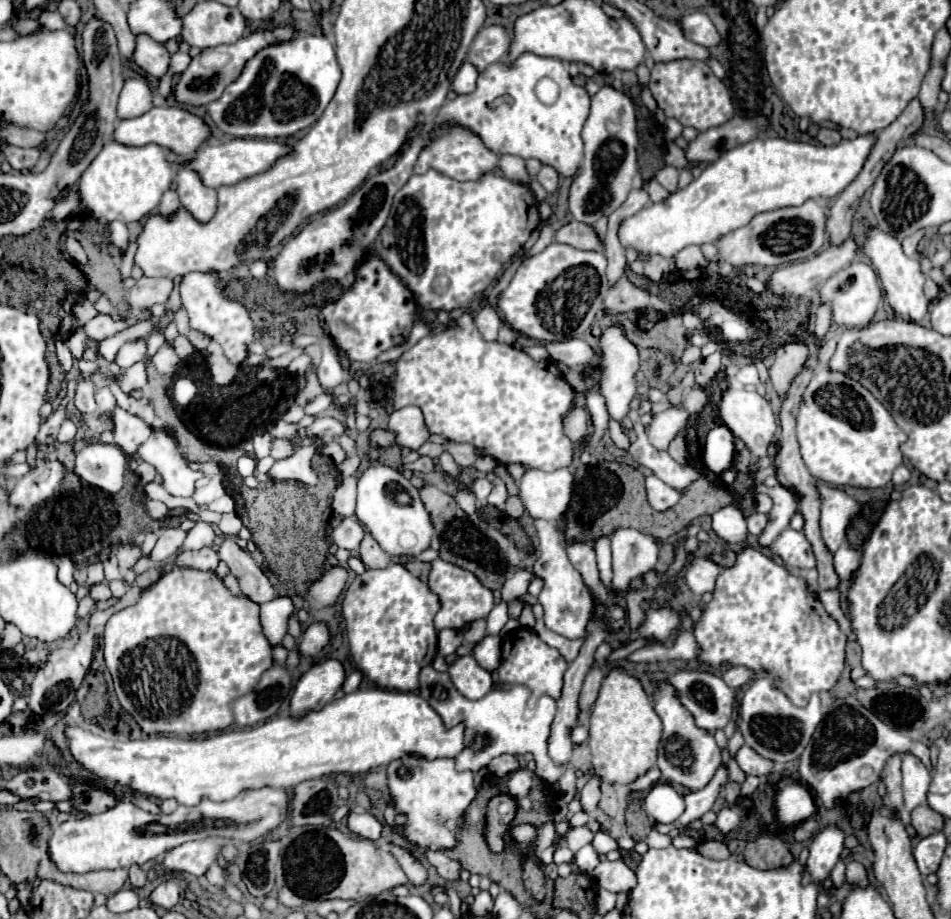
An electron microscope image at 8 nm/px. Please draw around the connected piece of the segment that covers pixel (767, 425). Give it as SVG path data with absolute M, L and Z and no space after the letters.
M729 388L723 392L723 398L719 402L719 414L723 424L733 432L735 438L743 440L747 450L755 456L755 458L763 458L767 456L769 444L775 436L777 430L777 418L769 406L769 402L757 394L755 390L737 390L737 388Z

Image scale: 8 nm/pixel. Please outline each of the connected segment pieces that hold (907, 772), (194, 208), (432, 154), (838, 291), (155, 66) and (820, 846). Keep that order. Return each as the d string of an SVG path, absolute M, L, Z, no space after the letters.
M907 752L903 756L903 798L905 808L911 812L913 808L925 804L925 792L929 790L931 772L925 768L925 764Z
M185 160L177 164L175 184L181 198L181 206L185 210L189 210L201 222L213 218L213 212L217 210L217 190L207 188L201 176L195 170L187 168Z
M449 128L449 132L437 132L433 140L429 142L429 148L421 152L413 174L425 174L429 168L443 172L455 180L475 180L477 176L483 176L485 172L493 172L497 168L497 154L489 152L479 136L473 136L473 132L465 132L465 128Z
M853 262L833 278L829 278L821 288L821 302L829 302L833 308L833 322L839 326L859 326L863 328L875 316L881 302L881 286L875 270L865 262Z
M137 36L137 48L133 54L133 62L141 70L145 70L147 76L161 80L169 70L171 54L167 52L167 48L163 48L155 40L149 40L149 36Z
M827 826L823 830L819 830L809 846L809 858L805 864L805 880L813 880L815 884L823 882L833 866L837 864L841 852L843 852L843 842L845 842L845 834L839 826Z

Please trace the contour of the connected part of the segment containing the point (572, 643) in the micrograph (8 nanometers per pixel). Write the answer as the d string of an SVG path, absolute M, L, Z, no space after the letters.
M537 620L537 624L535 624L533 630L535 630L535 634L537 634L545 644L557 648L557 650L561 652L561 656L563 656L567 662L573 662L573 660L579 656L579 648L581 648L583 640L569 640L569 638L563 638L563 636L559 636L559 634L547 630L545 624L543 624L543 620Z

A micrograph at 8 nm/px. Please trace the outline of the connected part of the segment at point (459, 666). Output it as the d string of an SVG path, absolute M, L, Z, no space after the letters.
M471 655L460 657L449 666L449 676L455 688L467 698L481 698L493 688L491 672L487 672Z

